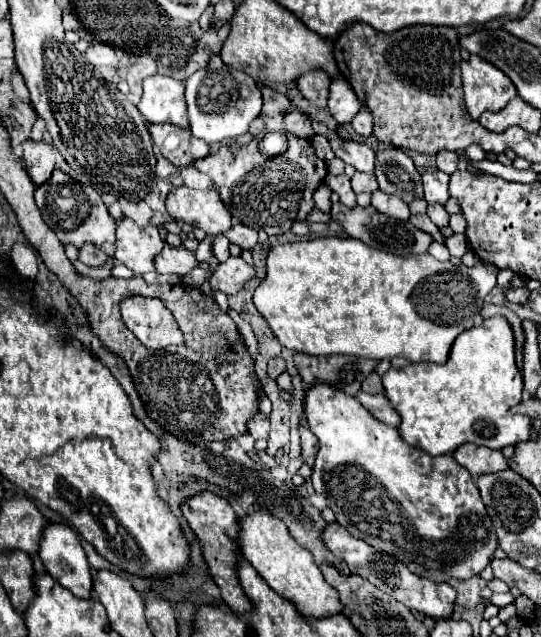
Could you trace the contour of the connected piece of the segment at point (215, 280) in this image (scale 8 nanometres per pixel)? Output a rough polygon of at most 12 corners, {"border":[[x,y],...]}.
{"border":[[242,257],[220,263],[210,287],[234,295],[254,269]]}

